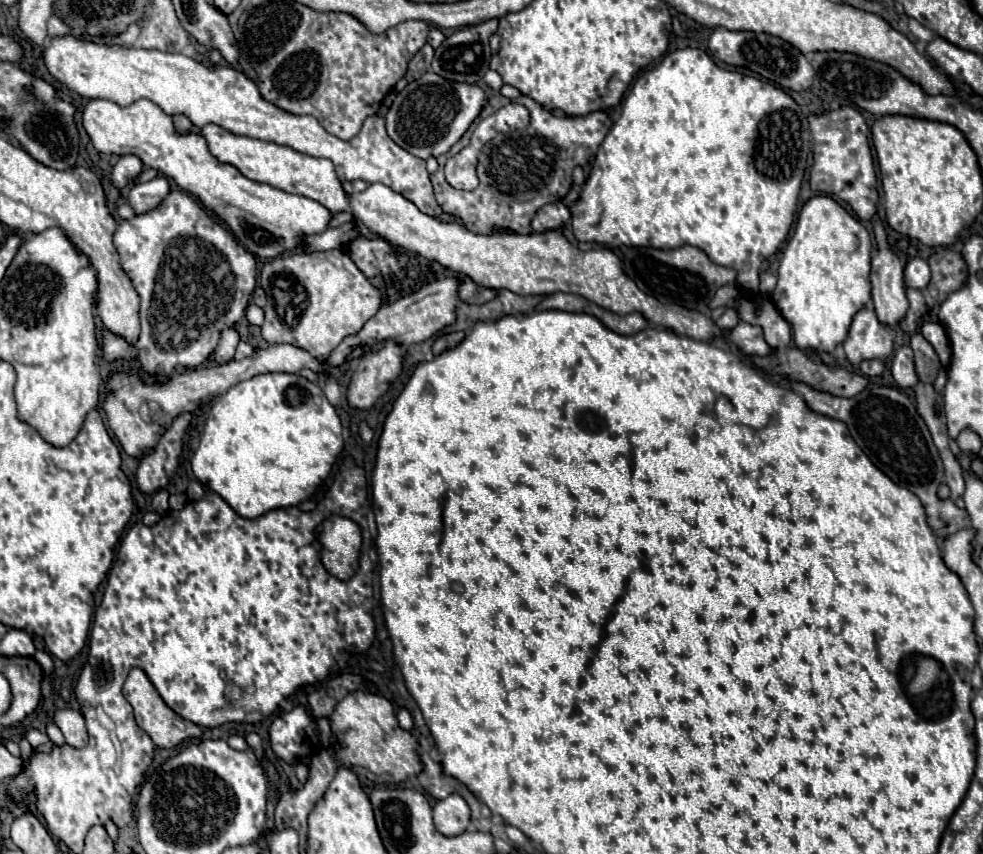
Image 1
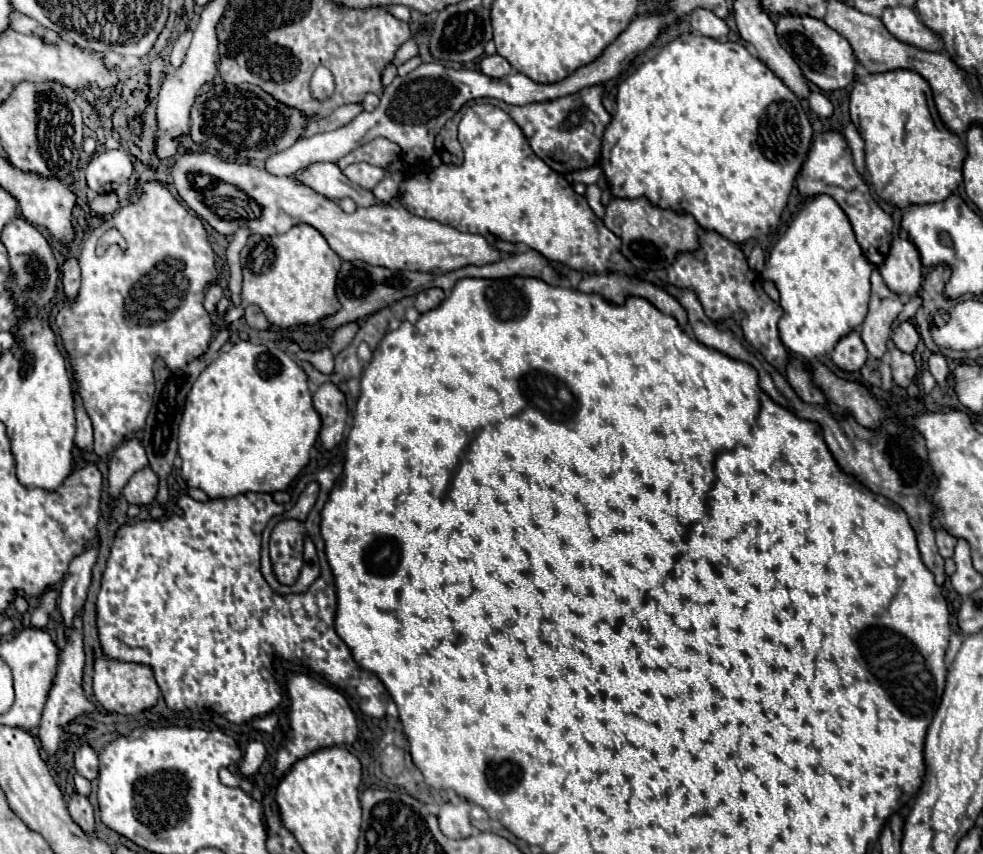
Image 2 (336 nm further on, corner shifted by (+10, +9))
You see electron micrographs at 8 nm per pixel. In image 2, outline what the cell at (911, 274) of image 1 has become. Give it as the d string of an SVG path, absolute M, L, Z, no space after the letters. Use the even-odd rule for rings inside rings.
M896 236L886 262L878 268L884 282L898 296L914 296L922 286L922 262L910 240Z

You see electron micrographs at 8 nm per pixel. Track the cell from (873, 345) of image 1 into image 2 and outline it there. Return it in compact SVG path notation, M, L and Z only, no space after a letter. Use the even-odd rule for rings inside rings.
M850 332L848 336L844 336L844 340L836 344L832 354L832 362L846 372L858 372L868 358L868 352L858 332Z

